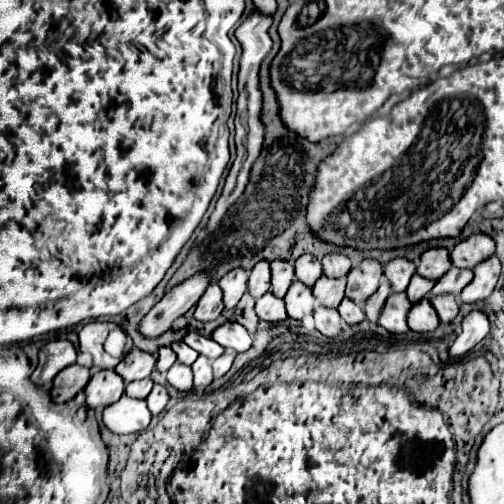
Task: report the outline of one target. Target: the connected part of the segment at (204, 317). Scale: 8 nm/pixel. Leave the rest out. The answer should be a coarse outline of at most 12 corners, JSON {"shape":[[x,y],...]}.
{"shape":[[218,284],[204,292],[194,318],[212,322],[224,310]]}

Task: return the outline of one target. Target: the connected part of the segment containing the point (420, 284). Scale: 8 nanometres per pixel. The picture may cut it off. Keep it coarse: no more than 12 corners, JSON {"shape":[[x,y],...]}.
{"shape":[[414,274],[408,288],[408,300],[414,302],[430,294],[436,280]]}

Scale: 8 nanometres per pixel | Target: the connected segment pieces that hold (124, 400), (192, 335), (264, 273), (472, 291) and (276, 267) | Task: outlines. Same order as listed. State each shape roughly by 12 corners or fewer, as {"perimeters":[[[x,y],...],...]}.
{"perimeters":[[[126,394],[104,408],[114,434],[134,434],[150,424],[146,400]],[[188,332],[184,342],[210,360],[220,356],[224,348],[214,340]],[[270,262],[250,270],[248,292],[258,298],[270,290]],[[496,256],[474,266],[474,280],[462,288],[466,304],[486,300],[500,276]],[[288,260],[272,264],[272,292],[286,296],[294,278]]]}

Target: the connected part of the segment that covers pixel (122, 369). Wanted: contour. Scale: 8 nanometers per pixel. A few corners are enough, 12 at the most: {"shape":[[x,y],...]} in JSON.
{"shape":[[132,348],[116,366],[122,380],[144,380],[154,370],[154,356]]}

